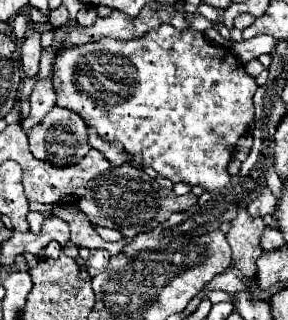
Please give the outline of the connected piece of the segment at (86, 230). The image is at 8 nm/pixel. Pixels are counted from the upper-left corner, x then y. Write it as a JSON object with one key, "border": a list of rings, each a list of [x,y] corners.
{"border":[[[59,205],[53,209],[53,215],[67,221],[69,229],[71,229],[71,241],[79,247],[87,247],[87,249],[105,249],[111,255],[119,255],[123,253],[123,249],[131,243],[131,239],[121,239],[115,243],[103,241],[95,227],[91,225],[91,221],[85,217],[85,213],[81,213],[75,205]]]}

